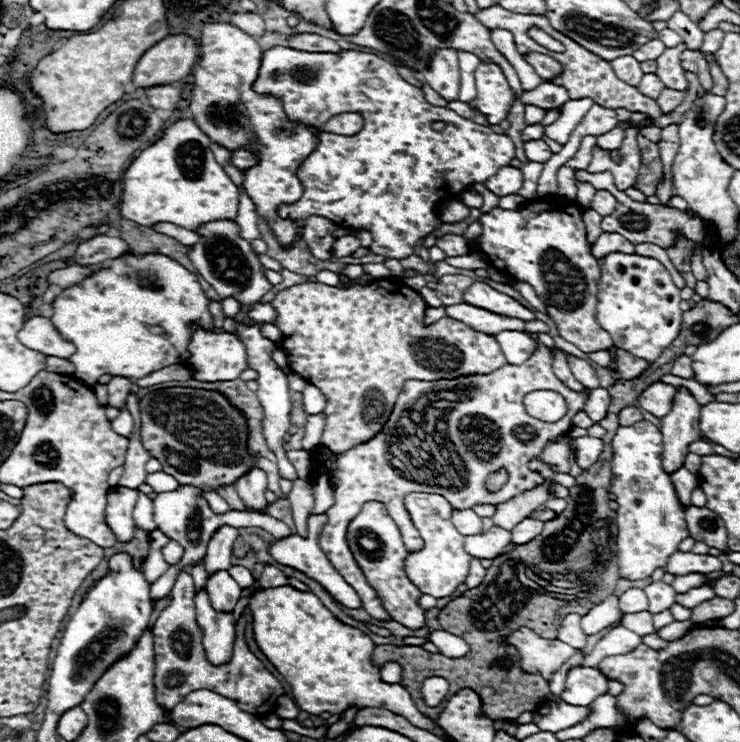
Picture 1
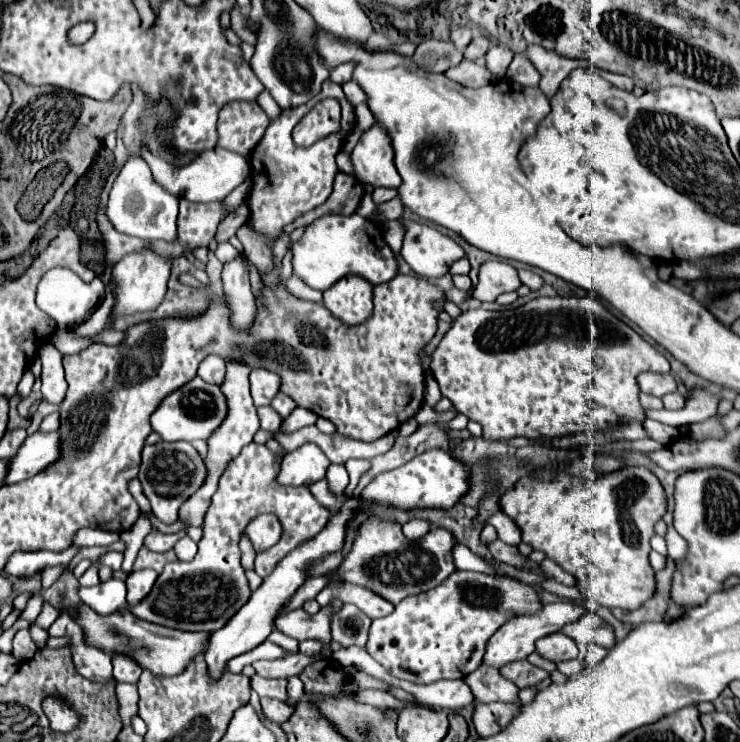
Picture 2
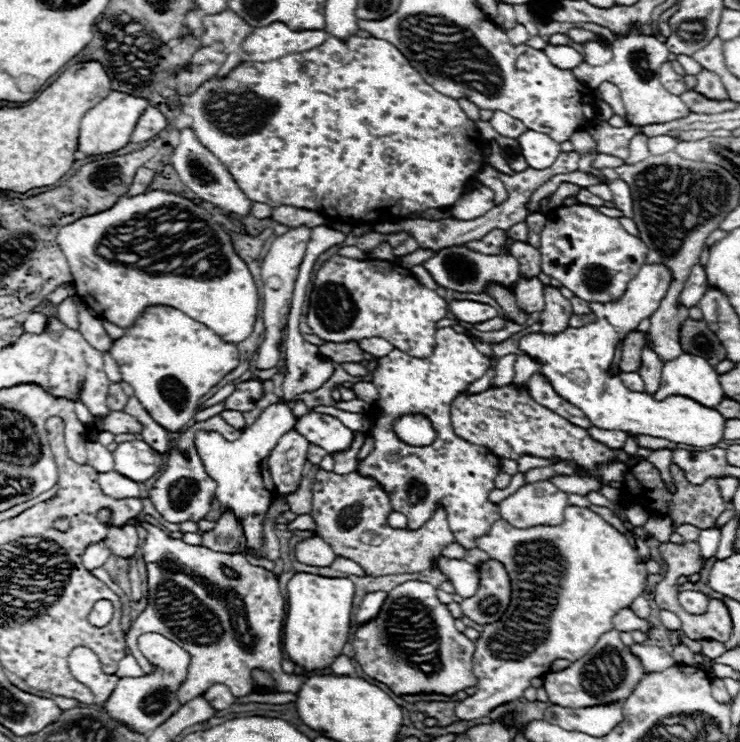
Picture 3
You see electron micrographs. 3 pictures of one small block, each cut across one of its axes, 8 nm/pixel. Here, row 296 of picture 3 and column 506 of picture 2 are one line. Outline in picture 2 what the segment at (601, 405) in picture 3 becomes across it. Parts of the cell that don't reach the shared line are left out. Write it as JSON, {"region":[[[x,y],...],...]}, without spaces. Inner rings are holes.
{"region":[[[560,600],[560,602],[552,602],[552,604],[544,604],[538,612],[534,614],[522,614],[522,616],[514,616],[510,618],[502,628],[498,628],[498,632],[488,640],[486,646],[486,656],[484,656],[484,664],[494,666],[494,668],[502,668],[502,664],[514,662],[514,660],[522,660],[528,658],[534,652],[534,642],[538,638],[544,638],[548,634],[558,632],[562,626],[566,626],[568,622],[574,622],[576,618],[580,618],[586,612],[584,606],[576,606],[568,600]]]}

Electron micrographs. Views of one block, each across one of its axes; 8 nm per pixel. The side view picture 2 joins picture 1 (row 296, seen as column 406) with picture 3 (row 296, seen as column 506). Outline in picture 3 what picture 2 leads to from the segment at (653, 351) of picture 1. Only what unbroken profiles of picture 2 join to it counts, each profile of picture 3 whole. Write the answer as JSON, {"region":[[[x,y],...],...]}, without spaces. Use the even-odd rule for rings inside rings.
{"region":[[[560,206],[548,212],[548,224],[540,236],[542,272],[556,278],[586,302],[618,300],[628,280],[646,262],[648,248],[642,240],[628,234],[616,218],[608,218],[590,206]],[[588,210],[588,212],[584,212]]]}

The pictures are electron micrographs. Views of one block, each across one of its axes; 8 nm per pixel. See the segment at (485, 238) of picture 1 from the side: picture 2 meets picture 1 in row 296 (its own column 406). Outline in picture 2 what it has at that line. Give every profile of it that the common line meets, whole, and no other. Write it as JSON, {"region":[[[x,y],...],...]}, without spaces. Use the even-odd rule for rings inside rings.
{"region":[[[372,518],[358,530],[352,552],[344,558],[344,562],[336,572],[338,576],[342,576],[344,582],[370,588],[396,606],[406,596],[436,588],[452,572],[456,572],[454,558],[452,558],[454,544],[456,544],[456,538],[446,528],[432,528],[418,542],[406,544],[406,538],[398,524],[380,522]]]}

